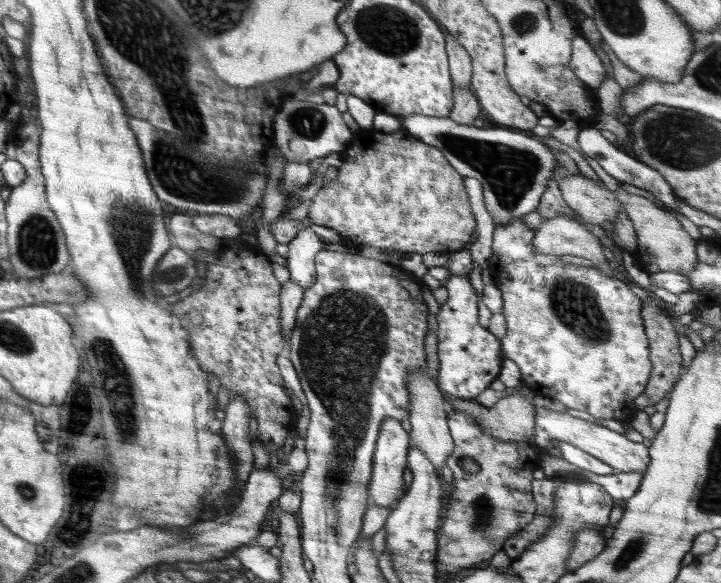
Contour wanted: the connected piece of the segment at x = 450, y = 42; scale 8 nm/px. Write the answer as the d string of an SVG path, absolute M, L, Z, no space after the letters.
M445 32L445 49L449 60L449 74L458 88L469 88L472 78L472 60L466 49L456 38Z

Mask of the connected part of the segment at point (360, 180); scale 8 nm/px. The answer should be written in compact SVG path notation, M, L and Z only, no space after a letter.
M368 128L356 132L341 154L343 163L336 180L325 184L309 200L307 218L313 224L336 230L342 239L356 241L360 246L420 255L434 252L450 256L474 239L476 224L463 178L435 146L418 140L406 129L383 133Z

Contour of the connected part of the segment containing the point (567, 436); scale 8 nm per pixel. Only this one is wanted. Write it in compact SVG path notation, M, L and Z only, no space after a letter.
M536 406L535 429L533 444L539 448L546 448L550 440L566 441L580 447L587 454L618 468L622 472L644 472L650 464L649 448L643 443L635 443L624 435L581 418L572 417L567 412L558 412Z

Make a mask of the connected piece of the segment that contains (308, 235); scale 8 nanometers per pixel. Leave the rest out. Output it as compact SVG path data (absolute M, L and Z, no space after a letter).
M302 228L300 233L288 244L290 252L287 258L287 267L290 280L302 288L310 288L316 280L315 262L320 250L323 248L322 241L310 228Z

